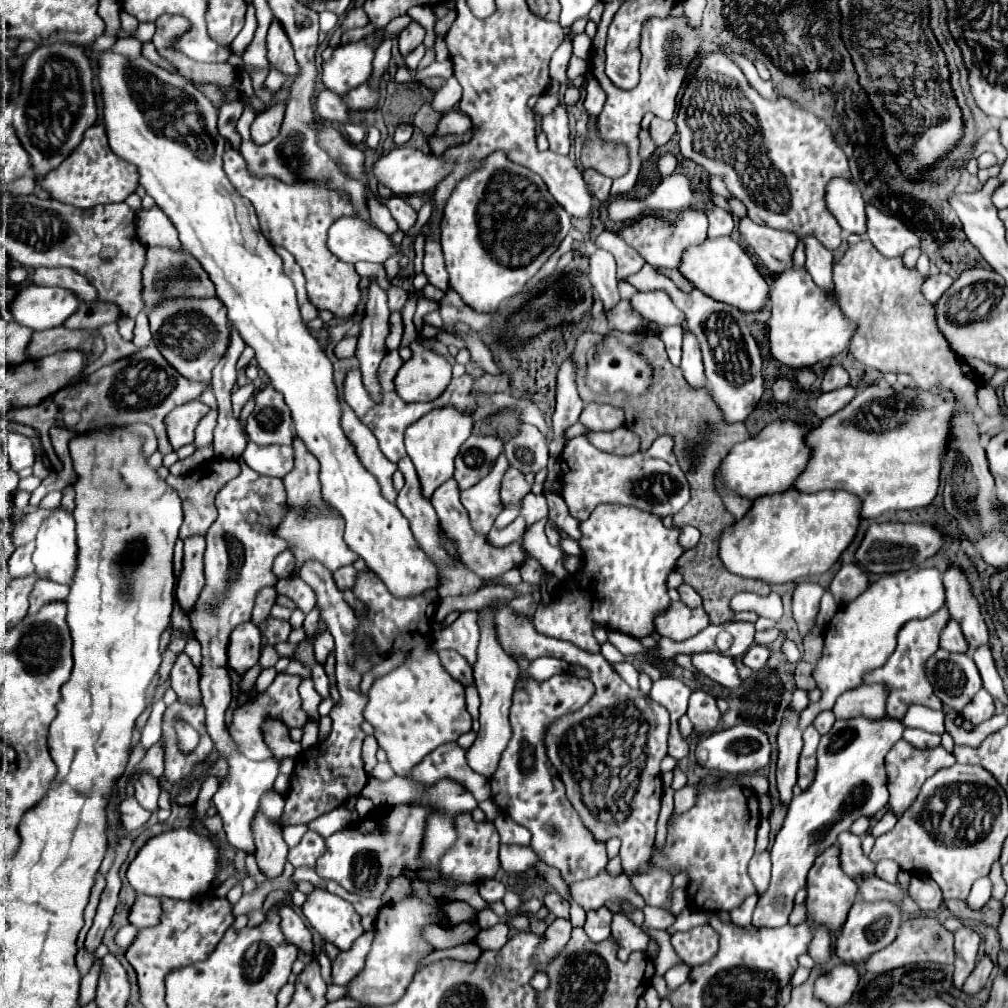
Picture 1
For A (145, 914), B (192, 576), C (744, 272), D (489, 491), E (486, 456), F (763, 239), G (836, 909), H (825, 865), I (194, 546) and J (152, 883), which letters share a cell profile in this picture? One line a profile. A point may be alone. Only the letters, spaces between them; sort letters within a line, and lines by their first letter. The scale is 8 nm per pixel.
A
B I
C
D
E
F
G H
J

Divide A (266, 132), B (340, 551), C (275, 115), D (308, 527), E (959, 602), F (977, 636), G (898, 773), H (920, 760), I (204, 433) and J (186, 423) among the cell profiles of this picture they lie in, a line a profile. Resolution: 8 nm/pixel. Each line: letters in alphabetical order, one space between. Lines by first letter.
A C
B D
E F
G H
I
J

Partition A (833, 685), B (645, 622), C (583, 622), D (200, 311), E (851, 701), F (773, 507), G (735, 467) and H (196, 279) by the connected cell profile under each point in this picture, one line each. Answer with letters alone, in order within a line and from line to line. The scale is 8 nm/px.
A
B C
D
E
F
G
H

